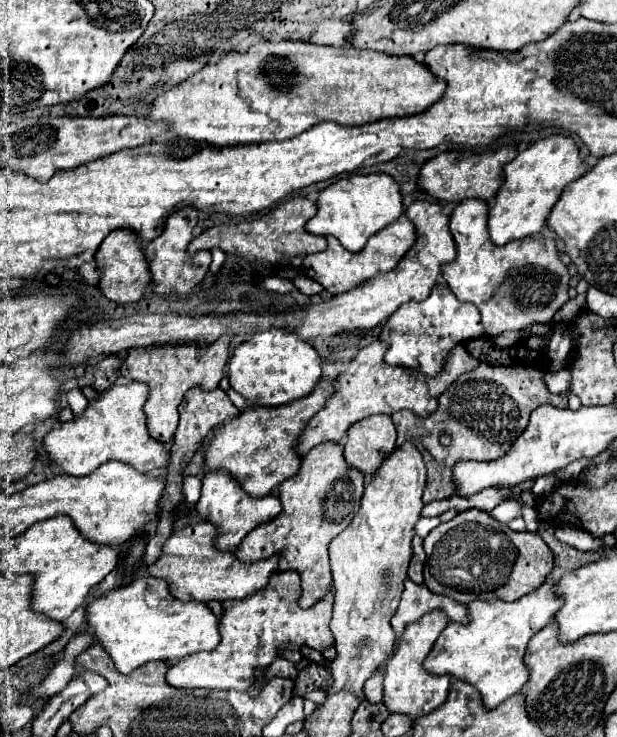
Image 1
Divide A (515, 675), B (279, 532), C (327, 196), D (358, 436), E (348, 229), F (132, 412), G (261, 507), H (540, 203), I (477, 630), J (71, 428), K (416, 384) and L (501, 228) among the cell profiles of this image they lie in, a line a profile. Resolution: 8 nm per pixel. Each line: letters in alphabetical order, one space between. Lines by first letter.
A I
B
C E
D
F J
G
H L
K

